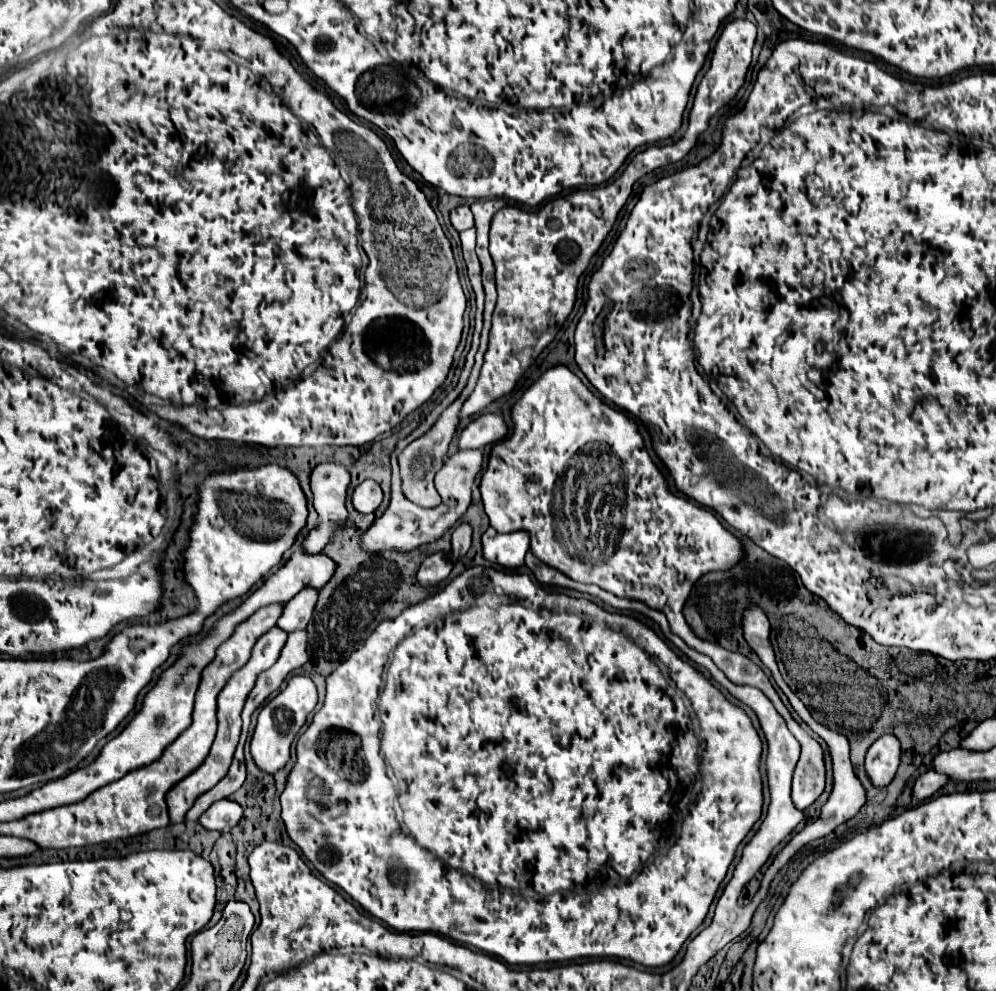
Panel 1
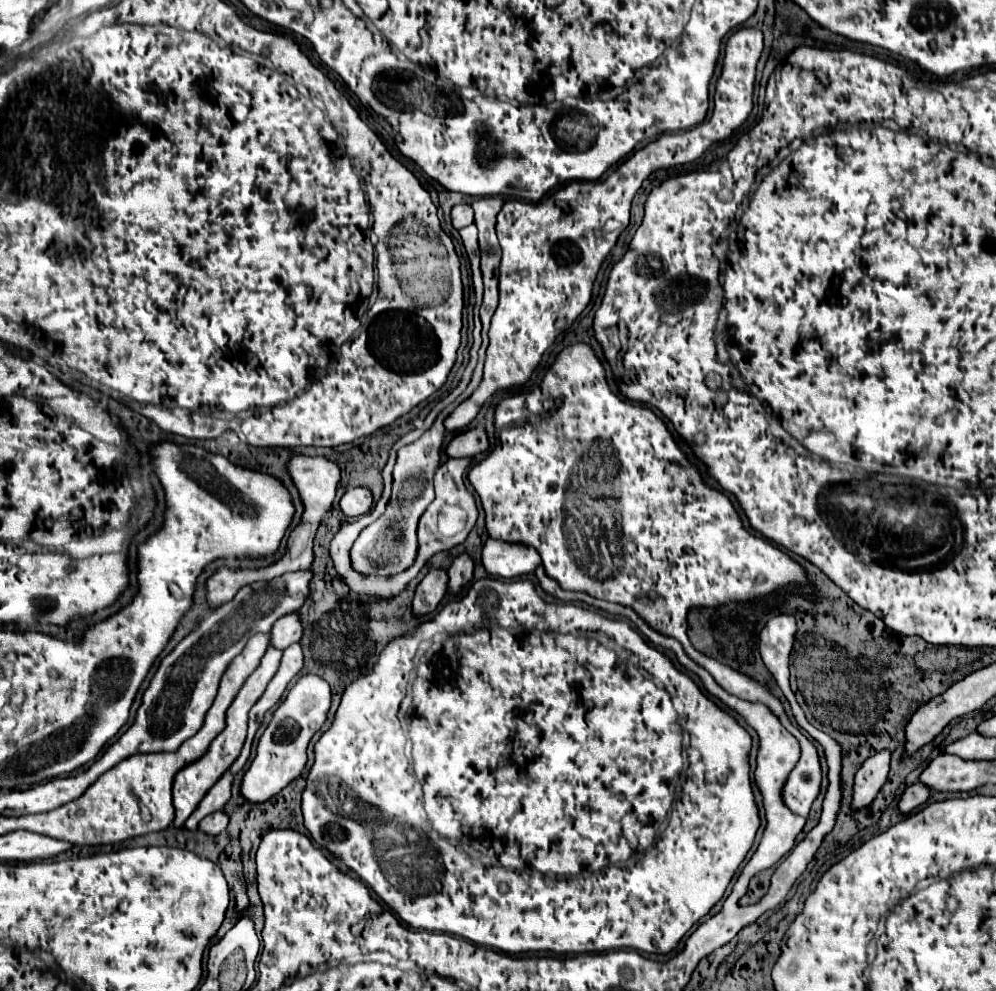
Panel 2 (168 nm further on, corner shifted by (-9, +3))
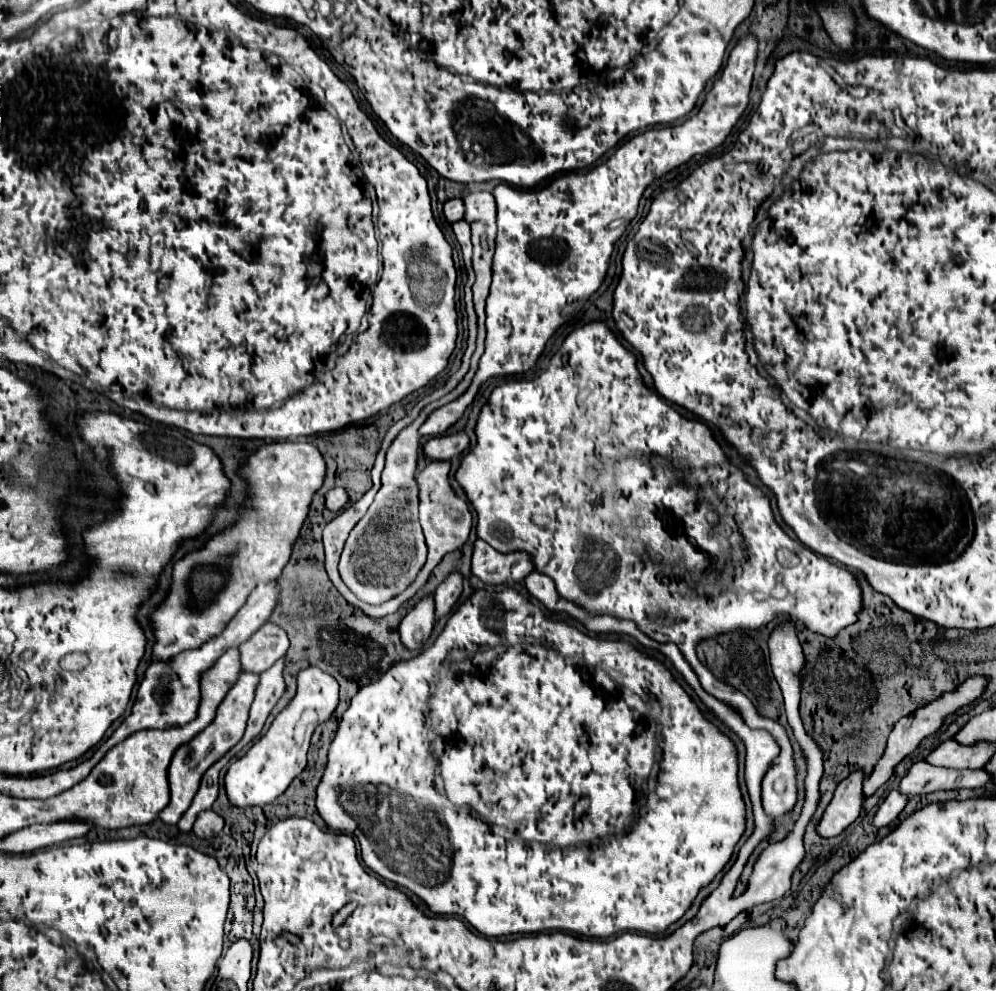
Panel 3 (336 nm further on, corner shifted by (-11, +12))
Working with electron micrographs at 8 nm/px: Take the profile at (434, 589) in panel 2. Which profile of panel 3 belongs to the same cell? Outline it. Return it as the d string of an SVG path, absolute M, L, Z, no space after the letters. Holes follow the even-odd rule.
M427 594L403 618L403 622L399 626L401 642L409 650L421 648L433 630L433 622L435 622L435 598L433 598L433 594Z

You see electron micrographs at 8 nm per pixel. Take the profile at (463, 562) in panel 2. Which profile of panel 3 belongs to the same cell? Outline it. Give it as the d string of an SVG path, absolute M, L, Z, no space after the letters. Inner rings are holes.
M453 570L435 590L435 616L437 618L449 614L451 606L459 600L461 590L463 590L463 576L461 572Z

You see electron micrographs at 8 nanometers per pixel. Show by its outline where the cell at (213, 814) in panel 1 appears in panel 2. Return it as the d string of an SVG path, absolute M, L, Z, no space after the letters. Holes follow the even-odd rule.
M215 811L215 813L207 815L207 817L199 823L199 831L203 831L205 835L215 837L215 835L219 835L219 833L227 827L227 823L229 823L229 817L227 817L223 811Z

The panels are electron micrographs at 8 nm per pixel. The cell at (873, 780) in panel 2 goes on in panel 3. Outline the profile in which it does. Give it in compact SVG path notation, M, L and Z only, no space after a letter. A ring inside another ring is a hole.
M857 768L843 782L839 782L831 804L827 806L817 826L817 832L823 838L839 836L851 822L857 820L857 816L863 810L863 800L865 800L863 796L865 778L867 774L861 768Z

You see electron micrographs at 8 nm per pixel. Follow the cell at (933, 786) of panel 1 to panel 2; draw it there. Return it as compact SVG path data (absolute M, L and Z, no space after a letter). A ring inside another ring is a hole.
M913 783L913 785L909 785L909 787L903 791L903 795L901 795L899 803L897 803L897 809L899 809L899 813L909 815L909 813L915 811L919 805L923 805L923 803L927 801L927 797L929 797L927 787Z

